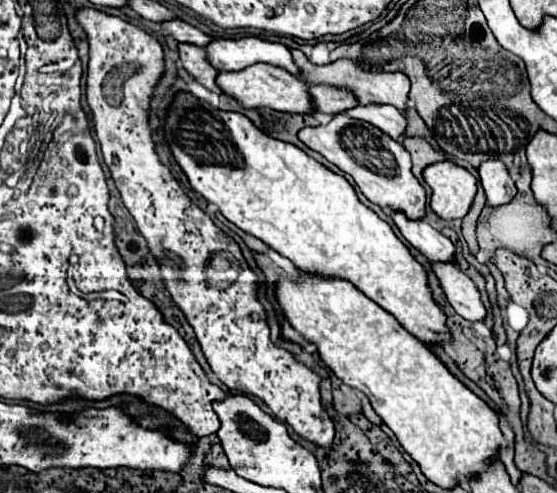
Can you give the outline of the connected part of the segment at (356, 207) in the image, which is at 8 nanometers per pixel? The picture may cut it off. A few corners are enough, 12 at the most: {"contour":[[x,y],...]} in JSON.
{"contour":[[176,97],[192,189],[308,275],[350,281],[426,347],[426,269],[342,175]]}

